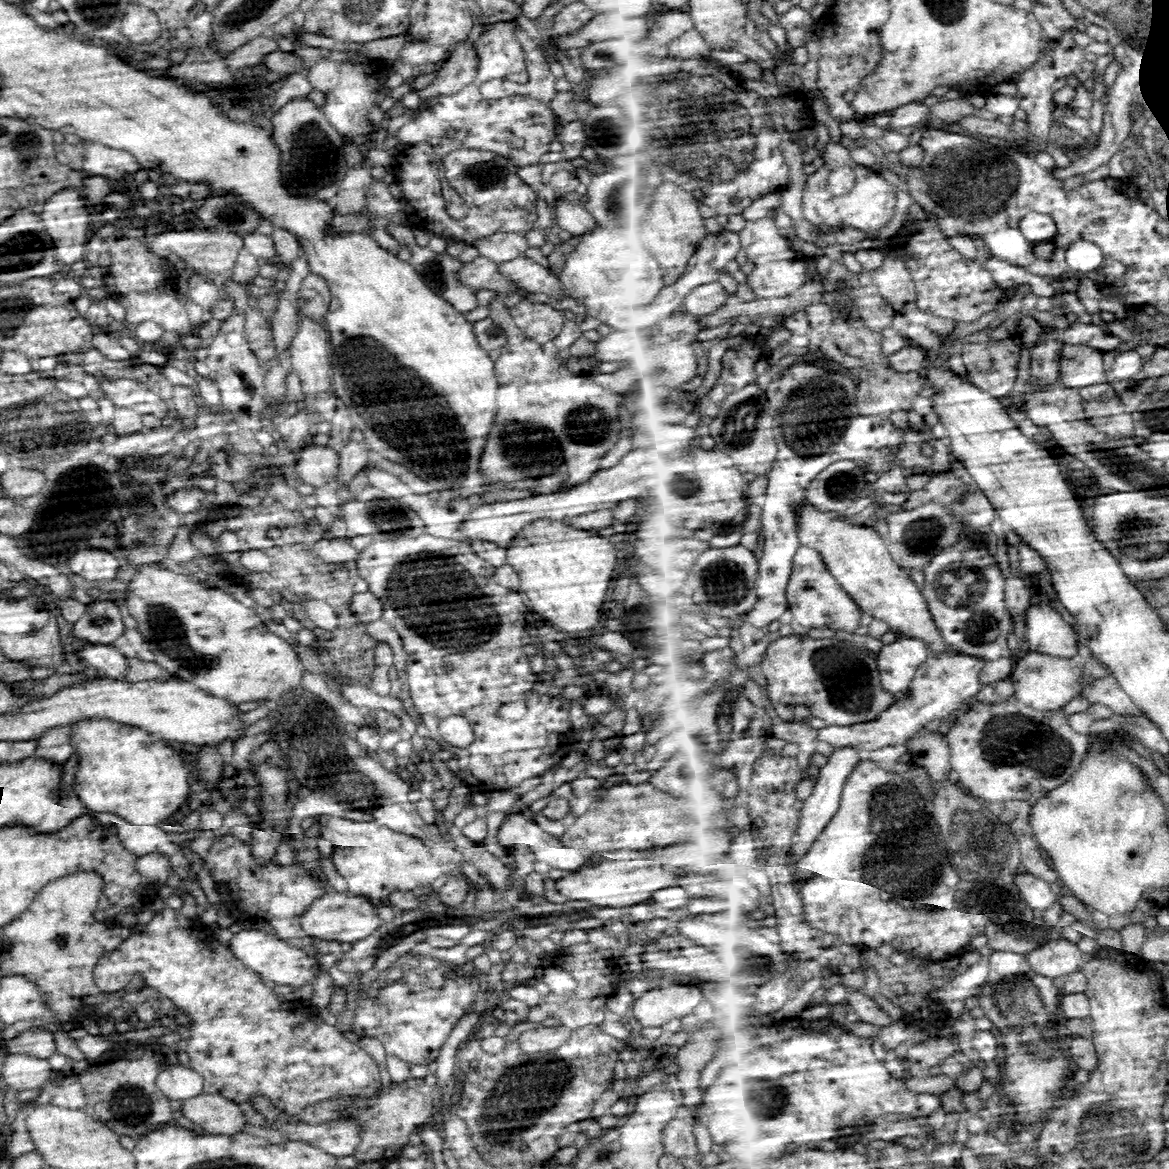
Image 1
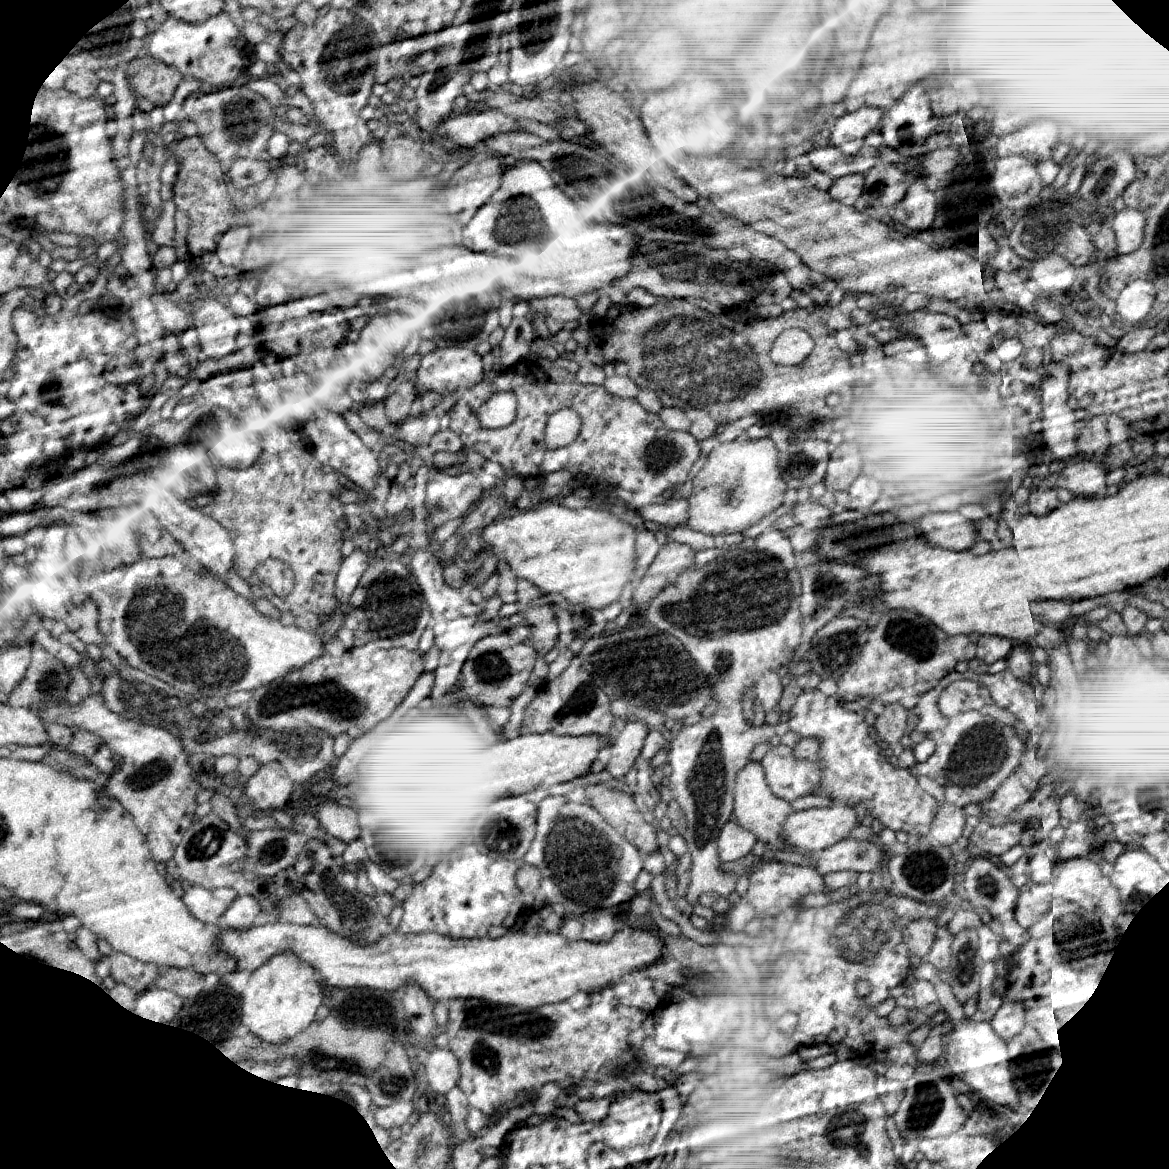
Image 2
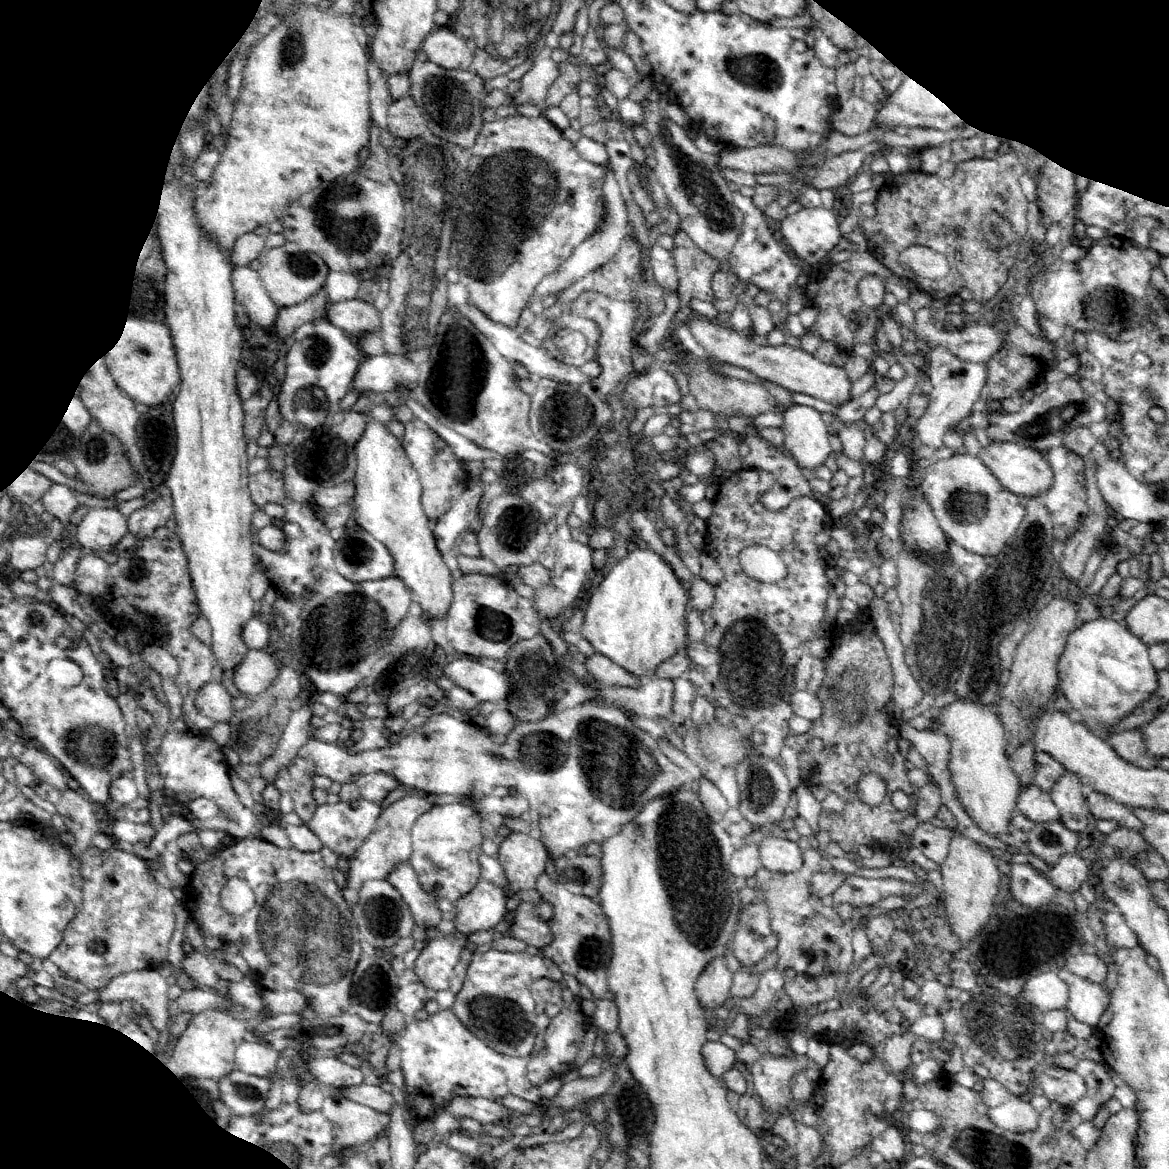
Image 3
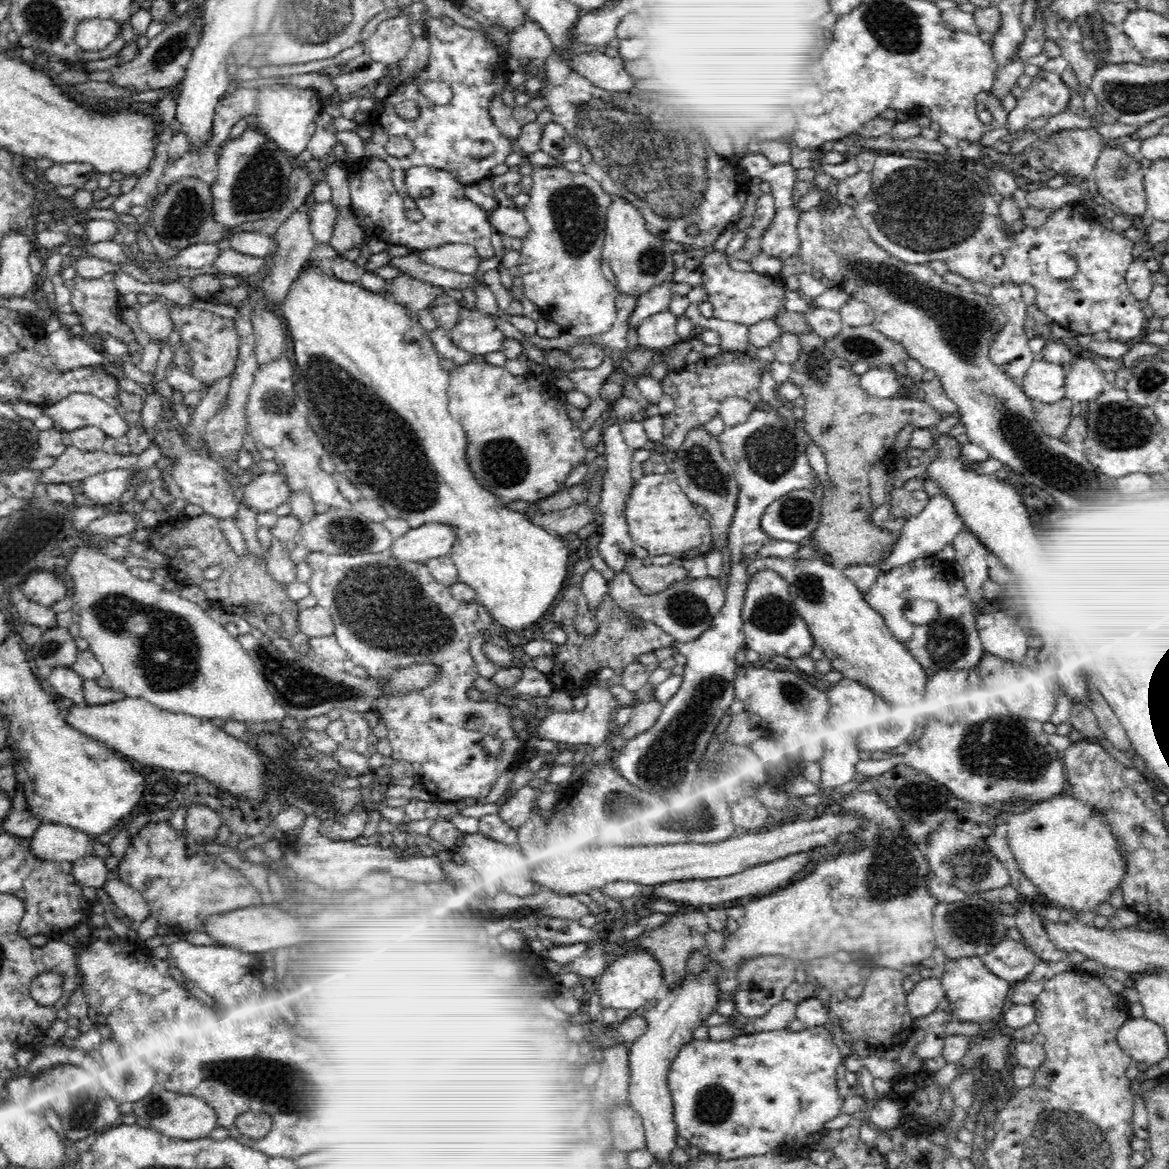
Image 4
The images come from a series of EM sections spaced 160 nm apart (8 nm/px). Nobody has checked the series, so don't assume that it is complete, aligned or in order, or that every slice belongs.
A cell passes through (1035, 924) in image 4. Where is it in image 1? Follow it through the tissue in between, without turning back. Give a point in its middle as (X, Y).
(1036, 890)

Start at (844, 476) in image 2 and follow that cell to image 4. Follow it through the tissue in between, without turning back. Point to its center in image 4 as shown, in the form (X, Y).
(269, 491)

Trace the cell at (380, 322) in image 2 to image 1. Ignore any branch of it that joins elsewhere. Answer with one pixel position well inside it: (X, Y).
(616, 883)

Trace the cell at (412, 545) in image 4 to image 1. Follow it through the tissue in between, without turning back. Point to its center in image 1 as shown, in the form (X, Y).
(499, 522)

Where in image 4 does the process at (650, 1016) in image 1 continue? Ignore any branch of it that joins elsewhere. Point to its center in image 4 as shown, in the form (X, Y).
(628, 982)

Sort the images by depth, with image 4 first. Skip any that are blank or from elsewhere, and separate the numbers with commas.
4, 1, 3, 2

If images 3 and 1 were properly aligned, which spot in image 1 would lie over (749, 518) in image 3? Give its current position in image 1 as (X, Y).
(530, 731)

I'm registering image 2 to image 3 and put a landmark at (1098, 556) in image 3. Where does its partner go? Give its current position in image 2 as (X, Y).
(585, 103)

